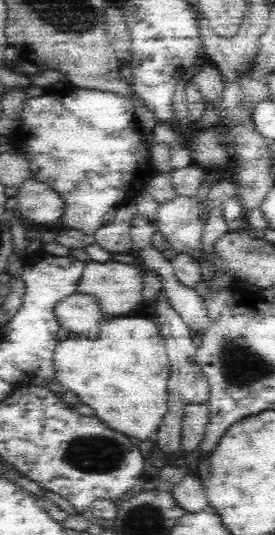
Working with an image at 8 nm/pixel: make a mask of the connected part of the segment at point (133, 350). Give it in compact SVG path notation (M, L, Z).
M142 315L112 317L100 323L99 339L95 341L75 335L70 335L69 339L59 340L54 351L53 365L56 381L65 389L73 391L111 429L143 441L155 438L161 426L161 419L167 411L170 361L163 336L159 335L159 328L153 319Z

